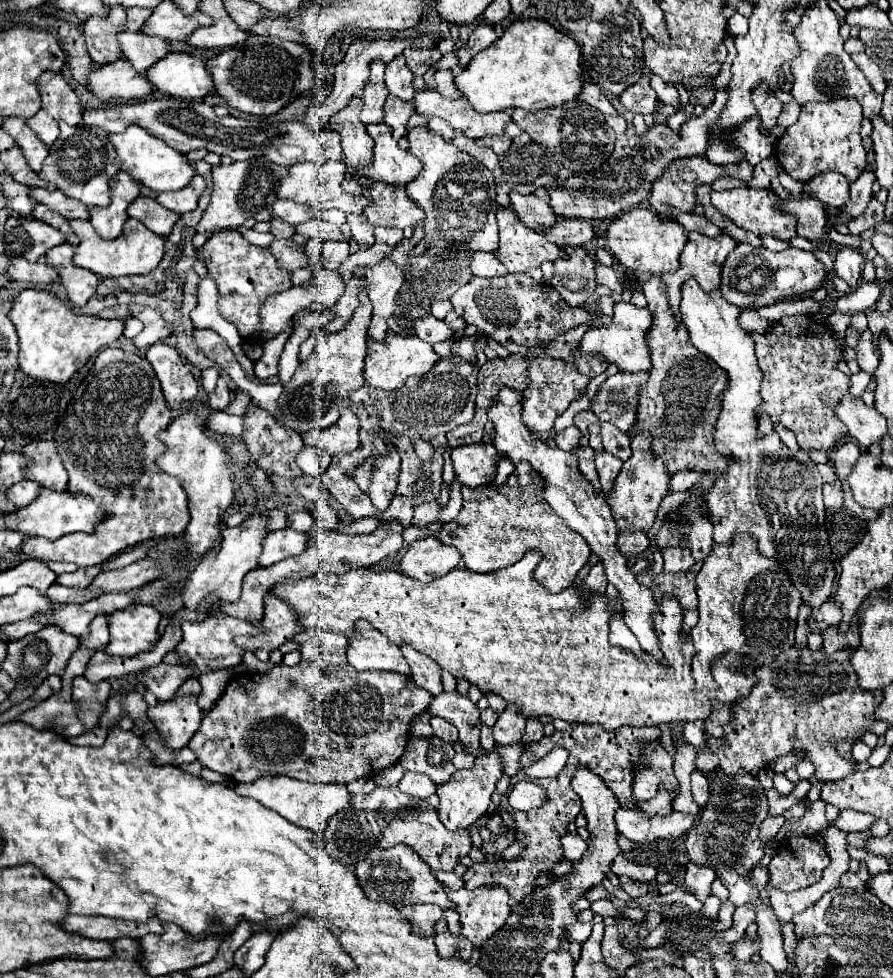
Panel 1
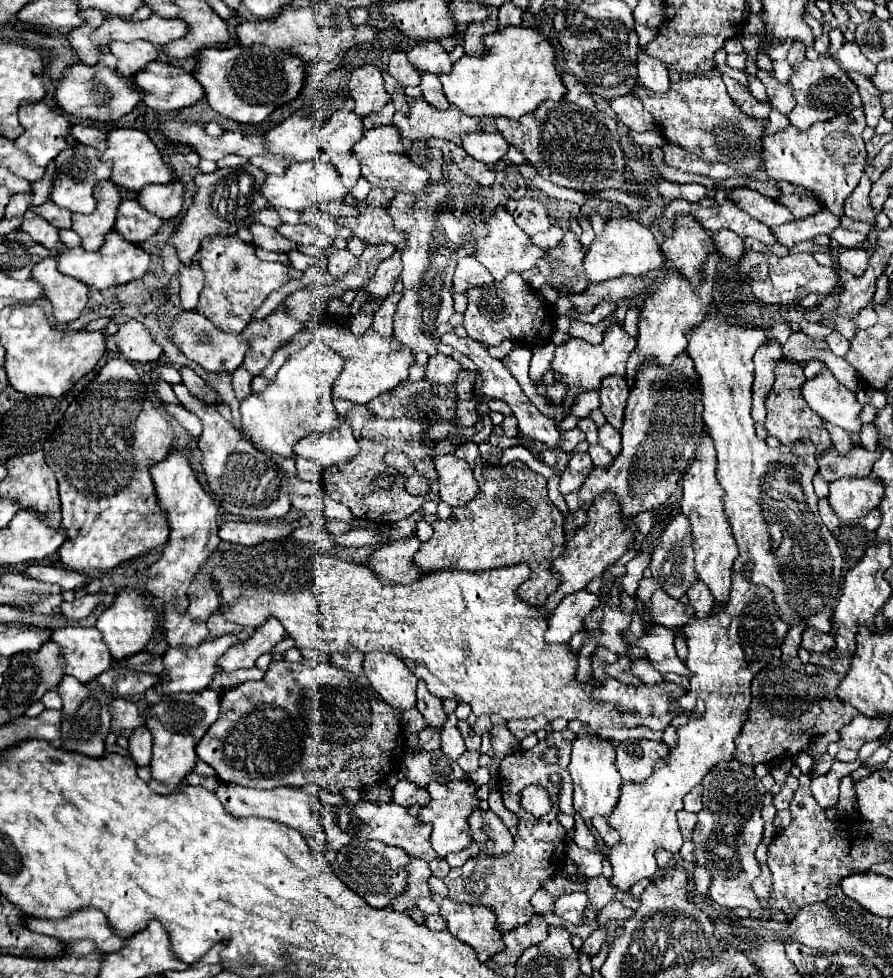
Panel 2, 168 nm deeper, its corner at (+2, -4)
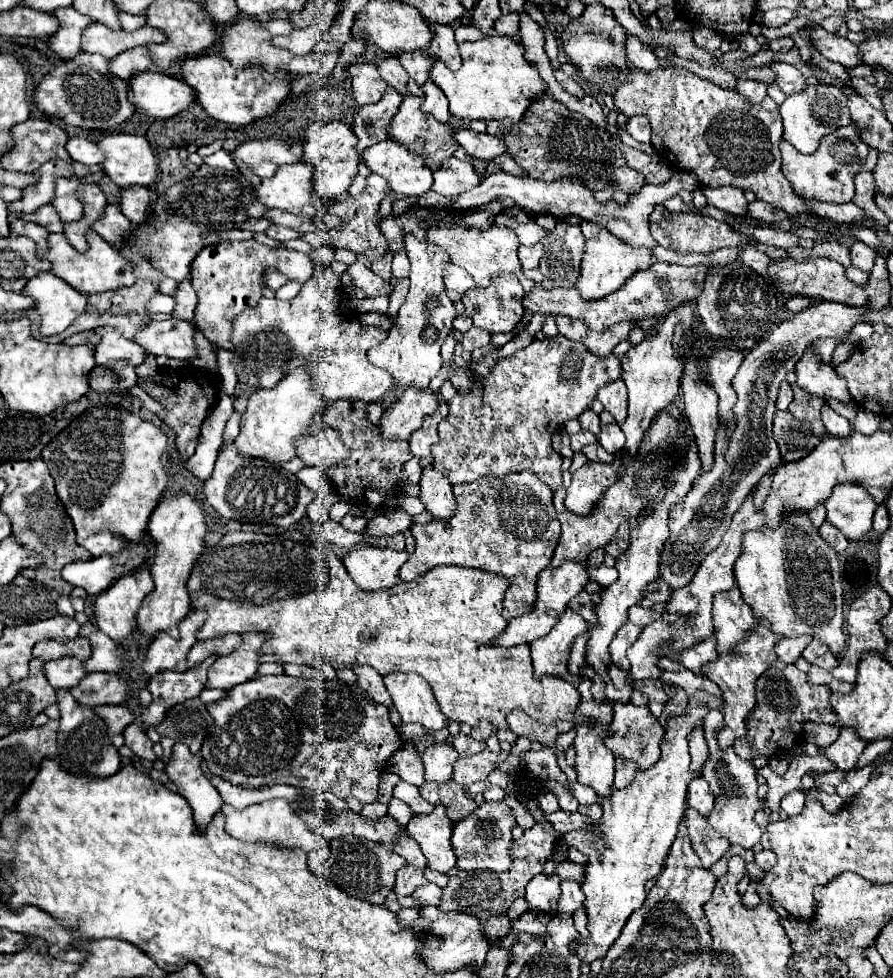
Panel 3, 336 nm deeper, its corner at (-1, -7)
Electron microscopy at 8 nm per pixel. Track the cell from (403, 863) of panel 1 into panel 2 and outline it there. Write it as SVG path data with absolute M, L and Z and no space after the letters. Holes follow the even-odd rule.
M358 840L352 842L346 850L336 854L336 860L332 862L332 868L336 876L346 882L350 890L360 894L372 908L386 908L392 904L394 898L398 898L406 886L408 886L408 874L406 864L410 864L410 856L396 846L386 846L382 842L374 840Z

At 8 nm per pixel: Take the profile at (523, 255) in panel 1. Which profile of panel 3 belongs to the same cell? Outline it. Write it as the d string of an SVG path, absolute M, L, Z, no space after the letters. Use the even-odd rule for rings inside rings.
M445 225L445 227L429 227L427 229L427 241L439 245L449 257L453 265L463 267L475 281L477 287L489 285L493 273L513 273L521 269L521 263L517 259L517 237L513 229L505 227L489 227L489 229L465 229L461 225Z

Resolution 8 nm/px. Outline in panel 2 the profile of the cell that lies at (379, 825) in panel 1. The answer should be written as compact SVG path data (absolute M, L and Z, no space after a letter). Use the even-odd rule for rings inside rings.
M306 786L304 790L314 794L314 798L322 802L322 814L318 814L318 818L322 818L322 826L326 832L326 848L330 854L336 854L338 850L348 846L352 838L362 838L362 840L380 840L388 846L400 846L412 858L420 858L426 862L438 858L438 854L430 846L432 826L426 822L418 822L418 816L410 816L404 806L396 802L364 802L364 800L352 804L342 794L318 790L318 786Z

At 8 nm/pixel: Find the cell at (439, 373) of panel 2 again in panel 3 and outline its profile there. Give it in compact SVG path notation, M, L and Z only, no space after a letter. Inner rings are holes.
M407 389L397 403L393 403L379 419L377 429L387 441L409 441L409 437L421 427L423 419L437 409L435 393L421 393Z

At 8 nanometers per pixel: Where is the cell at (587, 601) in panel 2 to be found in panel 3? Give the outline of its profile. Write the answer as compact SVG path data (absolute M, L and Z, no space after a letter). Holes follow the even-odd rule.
M567 609L557 621L557 625L551 629L551 633L529 645L533 659L533 673L537 677L543 675L563 677L567 673L571 645L575 637L581 635L585 629L587 629L587 621L575 611Z

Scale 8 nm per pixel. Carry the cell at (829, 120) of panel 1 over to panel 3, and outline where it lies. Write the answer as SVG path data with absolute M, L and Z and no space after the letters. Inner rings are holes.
M855 125L841 127L831 135L827 135L825 141L821 141L821 149L817 149L817 153L811 153L811 155L797 153L787 141L781 141L779 147L783 155L781 171L789 179L789 183L793 185L799 197L825 201L825 203L849 203L853 199L853 193L855 193L853 173L859 171L859 167L863 165L869 153L869 147L859 139L855 131Z

